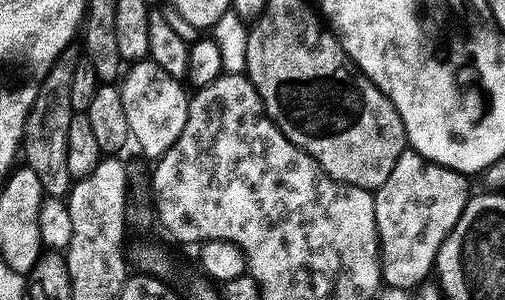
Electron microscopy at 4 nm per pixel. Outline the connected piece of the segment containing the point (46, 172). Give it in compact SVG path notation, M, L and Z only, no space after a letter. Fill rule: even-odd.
M63 54L48 70L42 85L30 108L26 119L26 131L22 137L21 147L26 152L25 167L36 170L36 178L40 178L40 186L47 197L62 198L72 187L72 178L68 174L68 122L74 116L68 102L68 86L72 84L73 59Z

